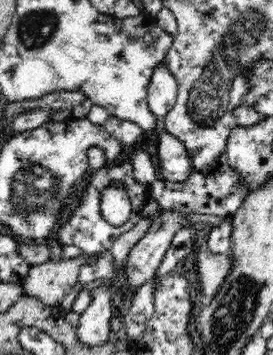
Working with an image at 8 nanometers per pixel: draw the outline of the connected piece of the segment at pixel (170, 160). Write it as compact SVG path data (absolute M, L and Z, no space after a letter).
M164 129L156 137L160 175L164 180L174 181L174 183L188 181L194 169L184 144Z

